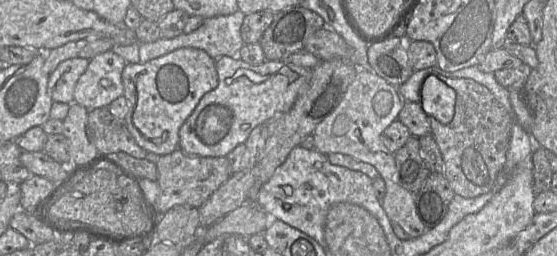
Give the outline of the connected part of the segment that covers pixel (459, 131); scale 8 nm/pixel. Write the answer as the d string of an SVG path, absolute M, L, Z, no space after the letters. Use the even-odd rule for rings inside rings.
M438 76L456 92L452 121L442 124L427 116L444 160L444 176L454 192L474 198L489 192L496 194L507 182L507 151L512 133L512 119L495 95L481 83L467 78Z

